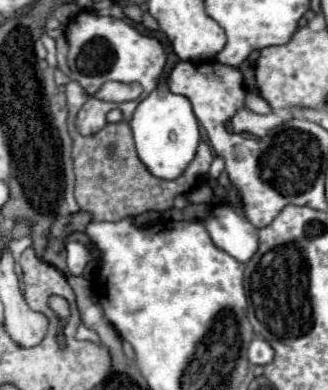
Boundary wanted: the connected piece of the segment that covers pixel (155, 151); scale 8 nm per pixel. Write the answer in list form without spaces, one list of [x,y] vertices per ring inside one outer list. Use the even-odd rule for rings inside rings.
[[[161,81],[155,91],[151,91],[135,109],[131,121],[131,131],[137,147],[137,155],[143,165],[159,179],[177,179],[187,165],[193,161],[199,145],[199,123],[193,115],[189,99],[175,95]]]

